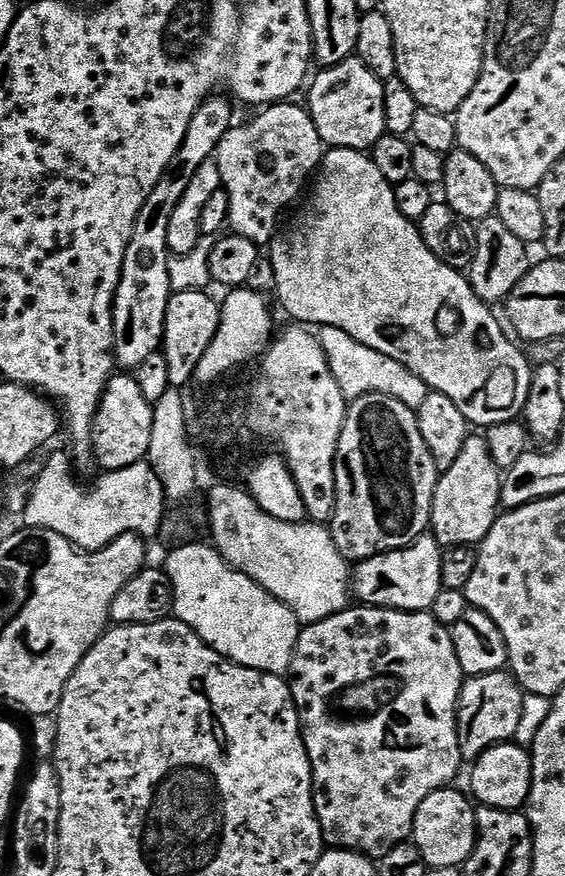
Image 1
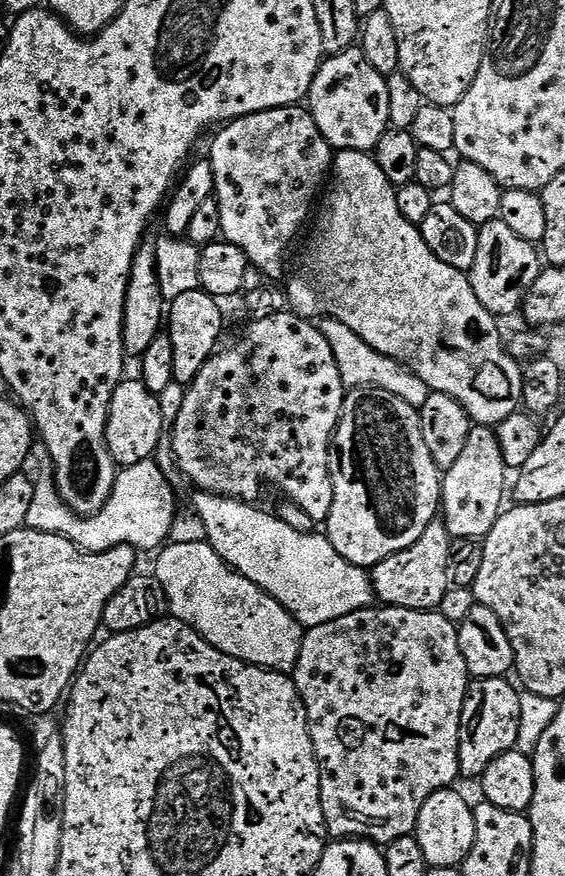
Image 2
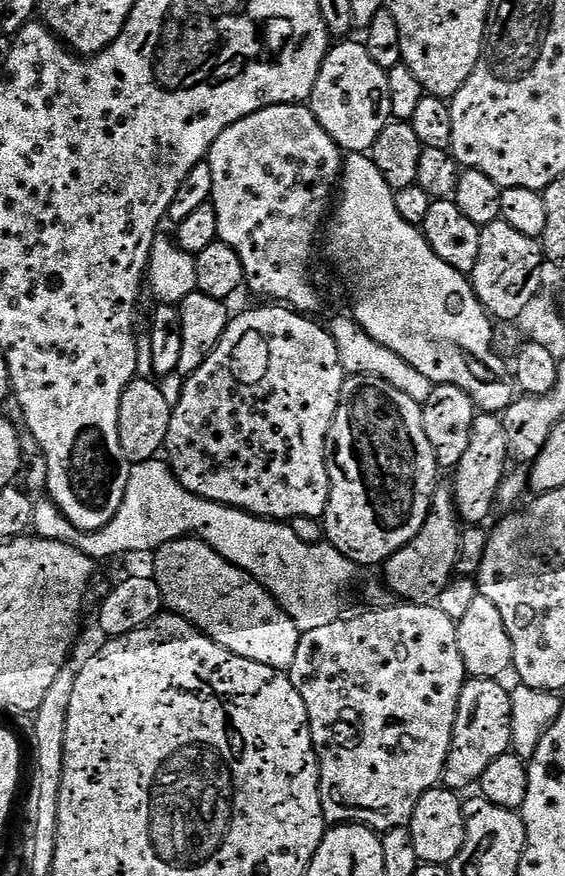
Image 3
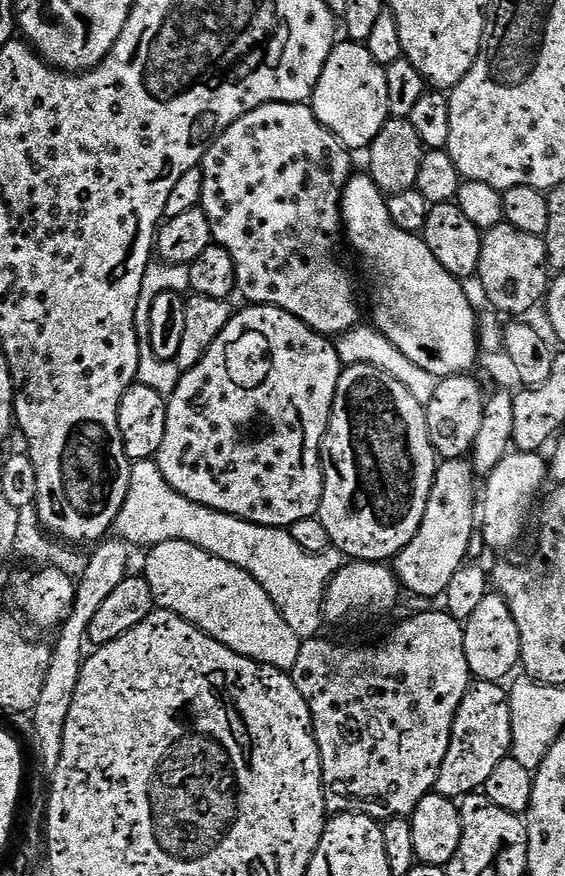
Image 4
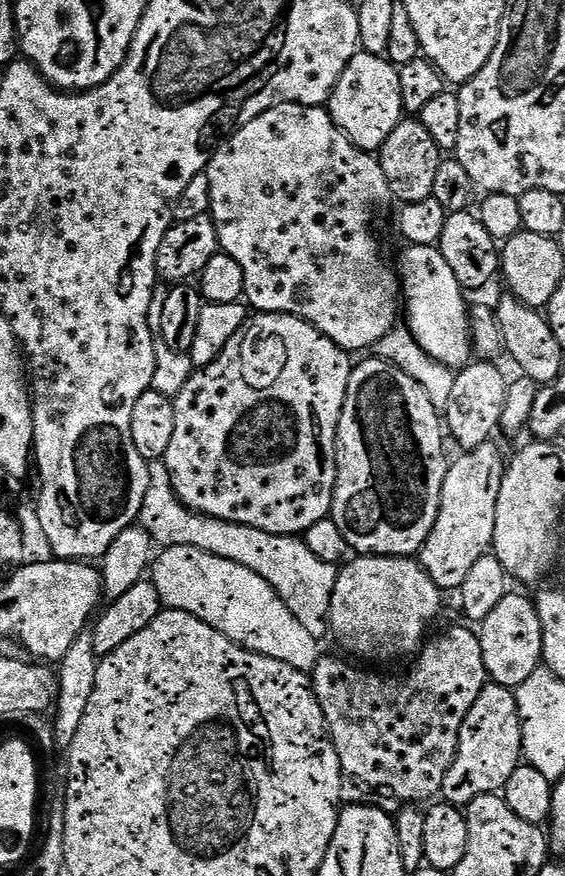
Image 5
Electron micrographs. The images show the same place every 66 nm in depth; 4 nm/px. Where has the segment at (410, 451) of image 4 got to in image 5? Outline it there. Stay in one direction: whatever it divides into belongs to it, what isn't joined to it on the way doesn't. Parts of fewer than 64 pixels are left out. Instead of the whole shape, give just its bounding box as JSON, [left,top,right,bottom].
[330,359,449,558]

